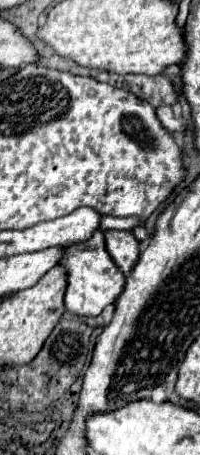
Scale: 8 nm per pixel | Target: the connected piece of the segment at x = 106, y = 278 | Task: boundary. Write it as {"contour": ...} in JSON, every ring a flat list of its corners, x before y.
{"contour":[[96,231,92,239,86,243,76,243,66,247,66,257,62,263,68,269,68,289,66,289,66,309,82,315,82,317,96,317,100,315,108,305,114,305,120,297,126,277,116,267,116,263,110,259,104,243,104,233]]}

